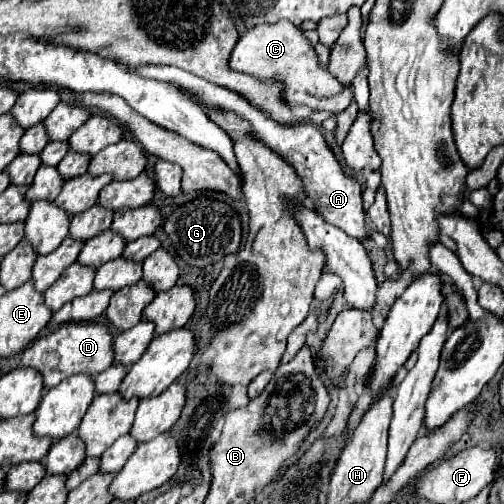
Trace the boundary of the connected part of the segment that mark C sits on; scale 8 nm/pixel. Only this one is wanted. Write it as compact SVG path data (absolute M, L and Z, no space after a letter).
M279 20L275 24L257 24L243 34L231 52L229 64L235 72L255 76L263 82L283 84L283 100L295 104L307 104L313 110L327 110L331 114L343 112L353 102L351 88L339 84L327 68L317 64L317 56L309 40L303 36L301 28L293 26L289 20Z

